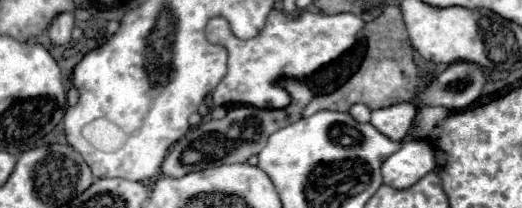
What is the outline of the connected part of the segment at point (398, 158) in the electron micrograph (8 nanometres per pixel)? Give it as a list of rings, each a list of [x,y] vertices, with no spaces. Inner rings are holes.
[[[404,141],[402,147],[382,163],[384,185],[408,189],[436,167],[434,147],[426,141]]]

